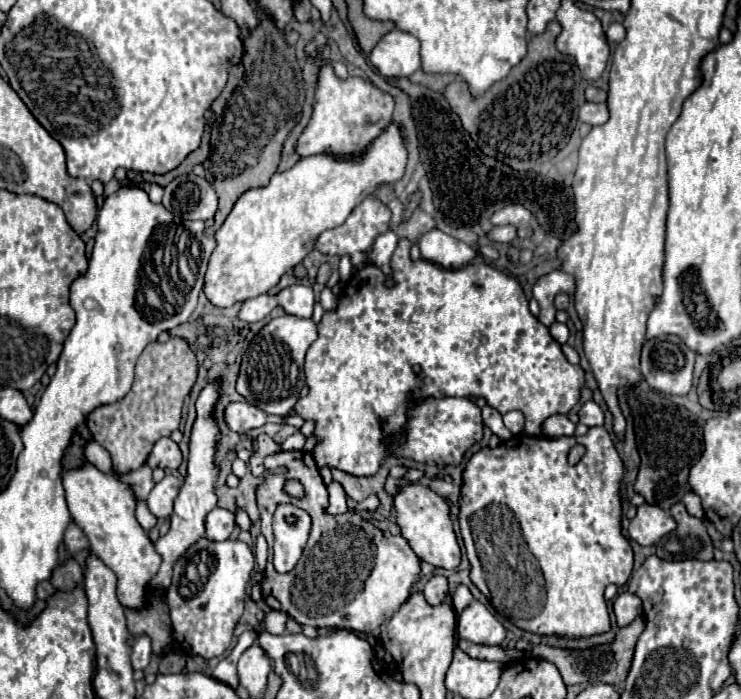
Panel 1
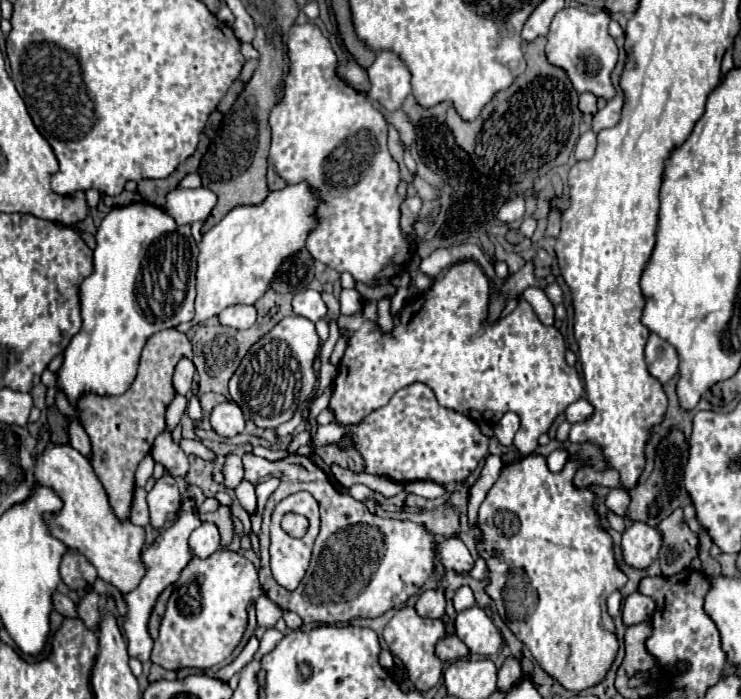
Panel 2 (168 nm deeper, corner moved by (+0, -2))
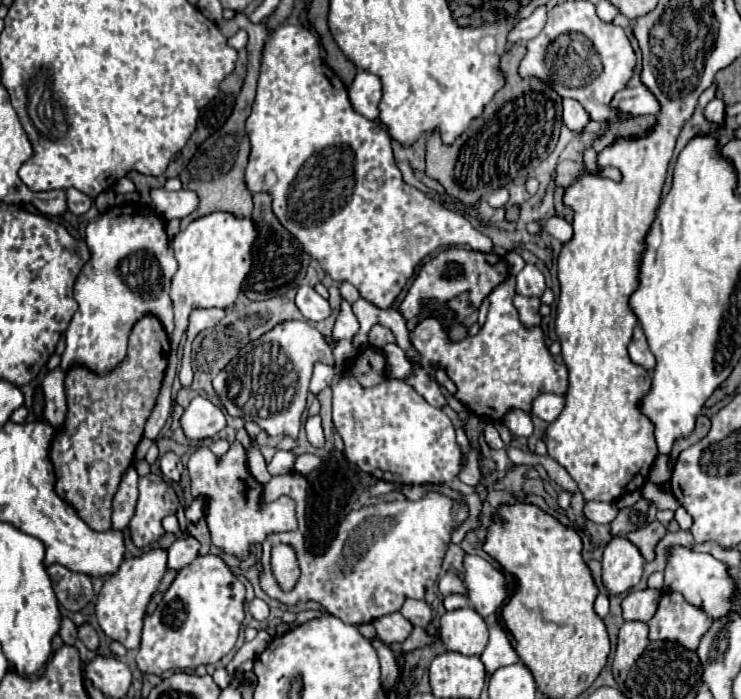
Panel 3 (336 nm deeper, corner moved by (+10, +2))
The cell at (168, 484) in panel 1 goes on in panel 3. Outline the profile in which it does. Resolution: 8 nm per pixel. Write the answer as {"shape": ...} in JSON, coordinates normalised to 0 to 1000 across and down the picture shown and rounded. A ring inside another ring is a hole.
{"shape":[[[208,677],[189,682],[186,700],[189,700],[189,711],[186,711],[184,734],[175,745],[175,765],[181,780],[194,783],[208,777],[221,763],[216,745],[221,737],[238,731],[240,708],[227,691],[221,691],[219,682]]]}

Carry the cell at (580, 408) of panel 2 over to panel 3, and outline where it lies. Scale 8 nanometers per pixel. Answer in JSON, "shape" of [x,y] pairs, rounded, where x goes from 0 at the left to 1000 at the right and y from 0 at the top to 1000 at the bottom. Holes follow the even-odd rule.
{"shape":[[[734,562],[734,565],[729,565],[729,568],[721,574],[721,579],[718,579],[718,594],[729,597],[729,599],[734,599],[734,602],[740,602],[740,605],[745,605],[745,602],[758,591],[761,577],[764,577],[764,574],[761,574],[758,565]]]}

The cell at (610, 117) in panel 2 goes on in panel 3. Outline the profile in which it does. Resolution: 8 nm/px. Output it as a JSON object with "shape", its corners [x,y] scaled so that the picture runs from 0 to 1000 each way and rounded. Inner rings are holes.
{"shape":[[[861,122],[834,130],[823,144],[823,156],[853,165],[885,165],[891,150],[869,122]]]}

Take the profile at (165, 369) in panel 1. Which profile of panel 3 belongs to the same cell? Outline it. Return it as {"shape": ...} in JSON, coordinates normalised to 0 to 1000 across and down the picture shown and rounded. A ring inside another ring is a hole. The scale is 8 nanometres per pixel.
{"shape":[[[192,454],[175,476],[170,514],[148,536],[132,539],[113,525],[97,525],[89,534],[92,597],[70,631],[67,657],[78,677],[78,708],[94,717],[103,734],[130,760],[151,757],[151,714],[165,680],[178,665],[181,642],[211,579],[227,505],[229,491],[216,459]]]}

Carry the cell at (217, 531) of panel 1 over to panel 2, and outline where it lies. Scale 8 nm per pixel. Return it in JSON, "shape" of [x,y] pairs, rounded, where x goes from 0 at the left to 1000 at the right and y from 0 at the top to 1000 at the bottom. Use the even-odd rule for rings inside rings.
{"shape":[[[273,748],[267,757],[262,757],[254,771],[254,783],[256,783],[259,794],[265,794],[270,800],[278,800],[286,791],[291,791],[297,785],[297,763],[294,763],[291,751]]]}

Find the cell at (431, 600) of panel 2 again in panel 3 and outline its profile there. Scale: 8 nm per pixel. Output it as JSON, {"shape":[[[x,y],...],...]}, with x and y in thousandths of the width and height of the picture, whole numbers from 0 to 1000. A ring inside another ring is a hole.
{"shape":[[[551,857],[543,866],[540,877],[551,888],[556,888],[561,897],[575,897],[580,891],[580,886],[583,886],[583,871],[580,871],[580,866],[572,857]]]}

